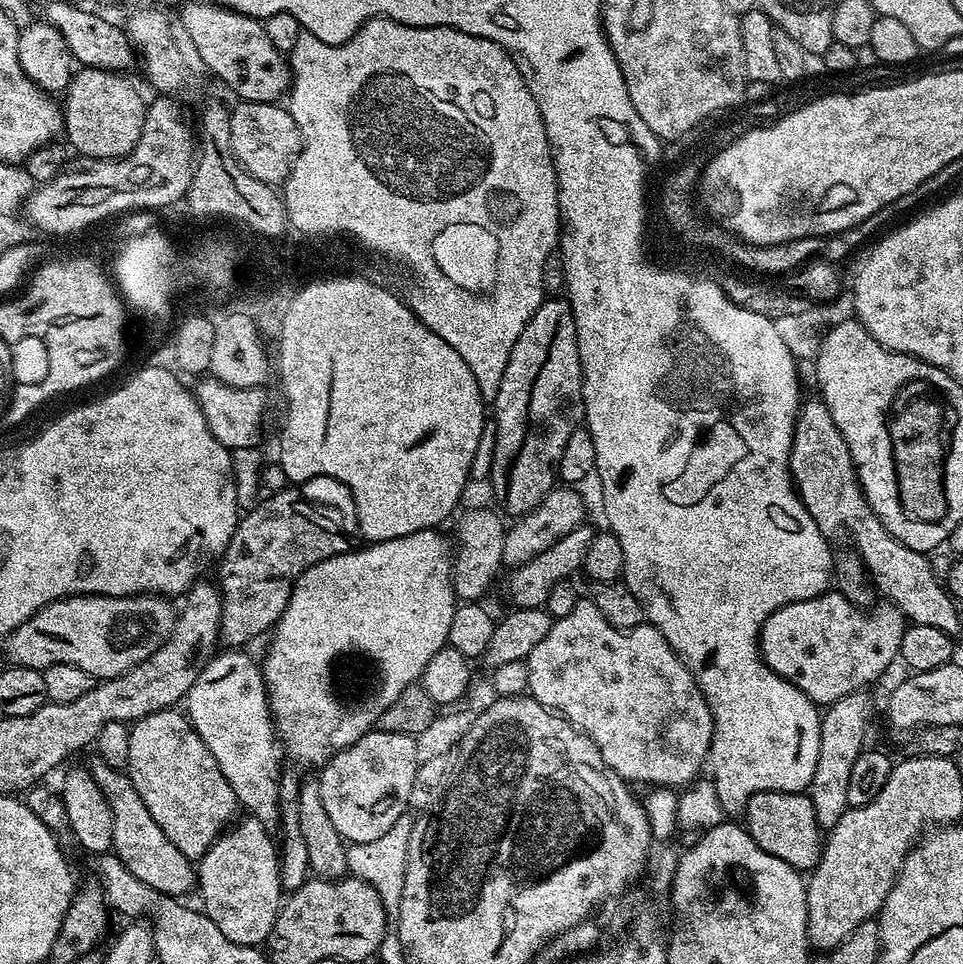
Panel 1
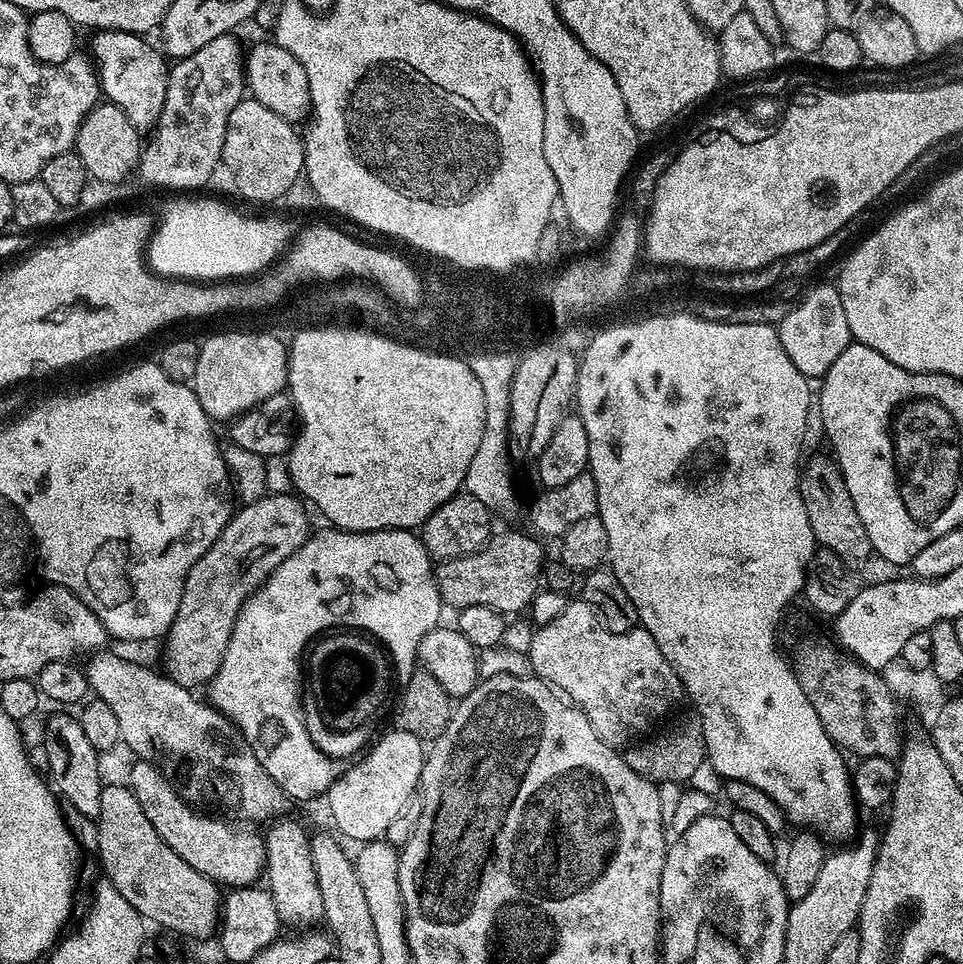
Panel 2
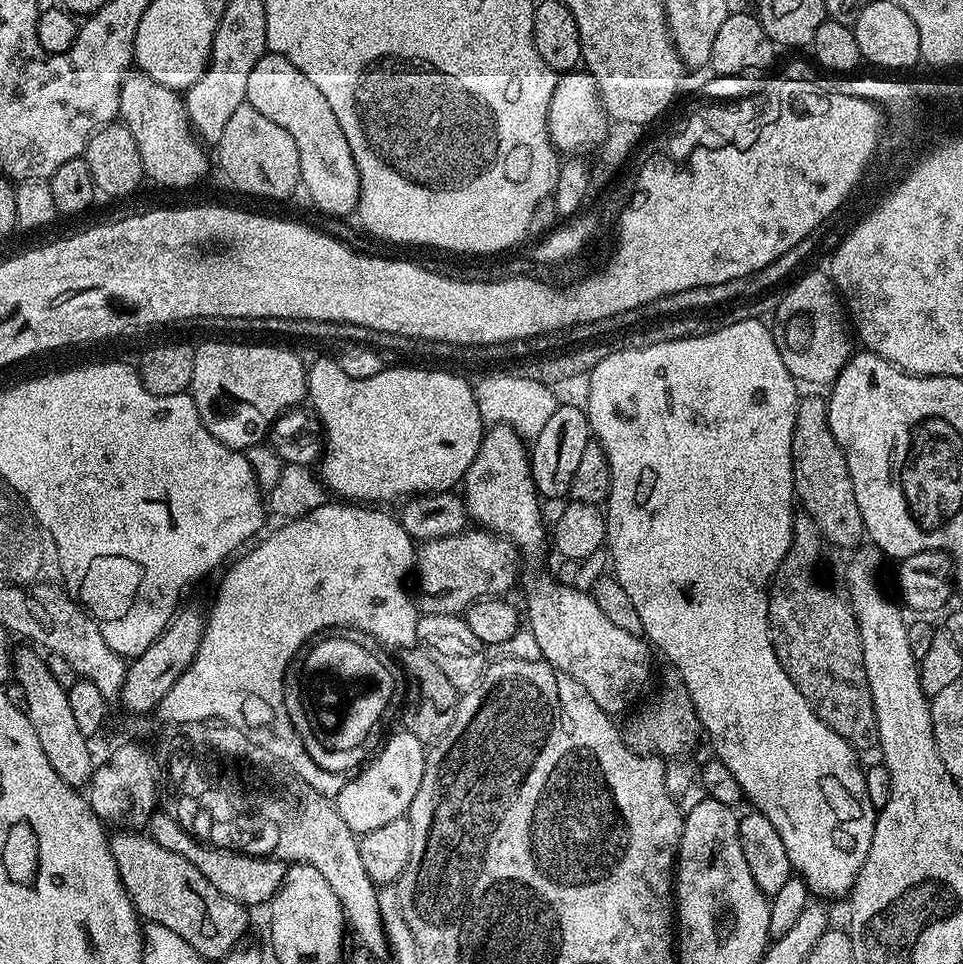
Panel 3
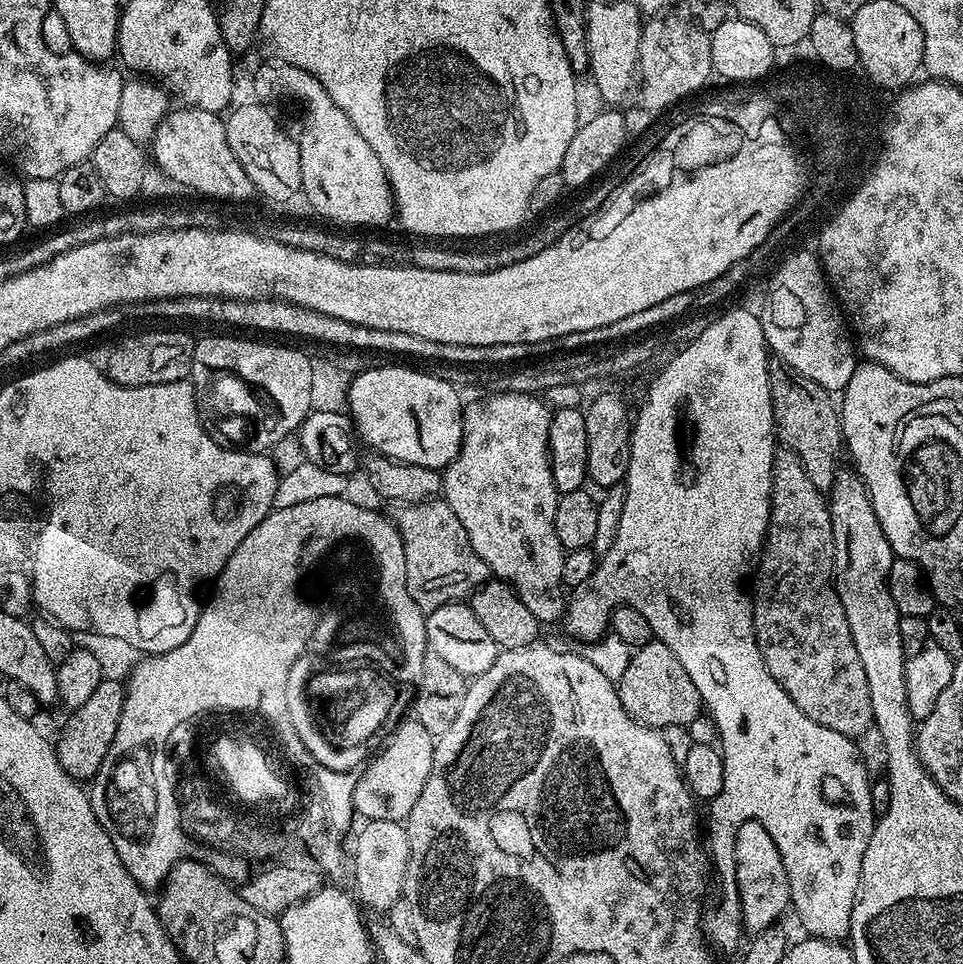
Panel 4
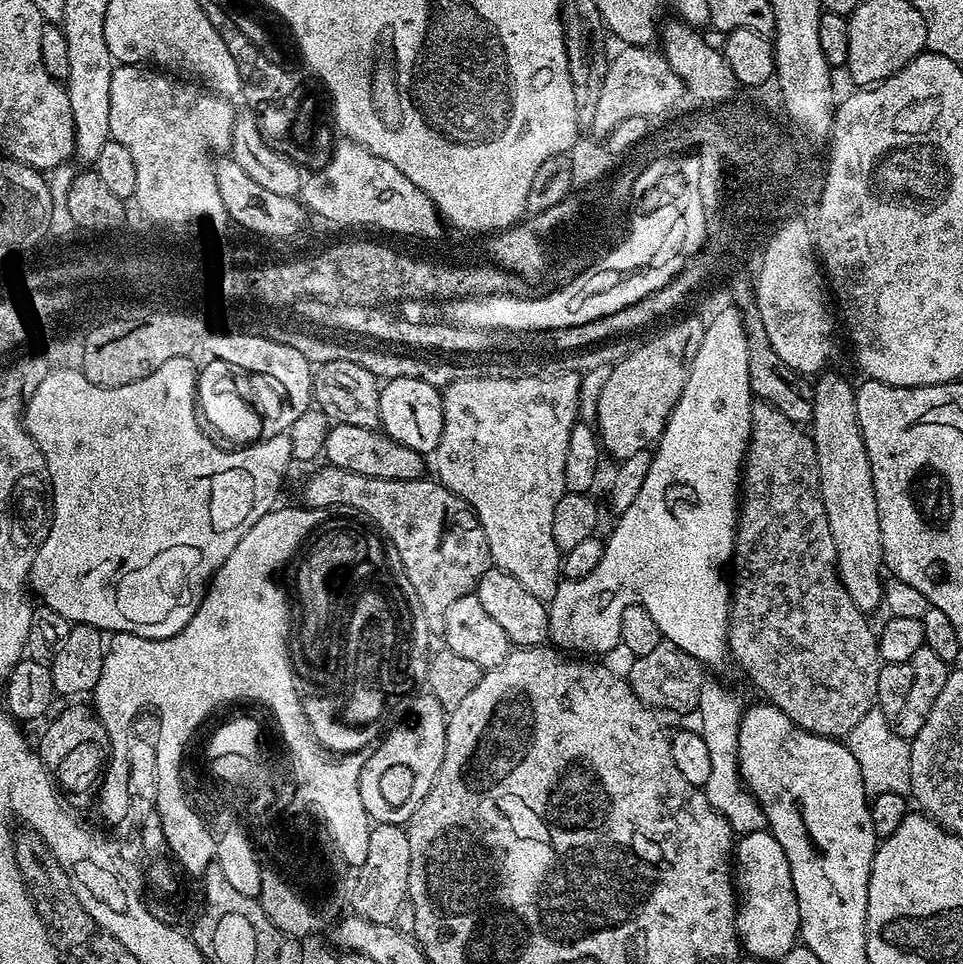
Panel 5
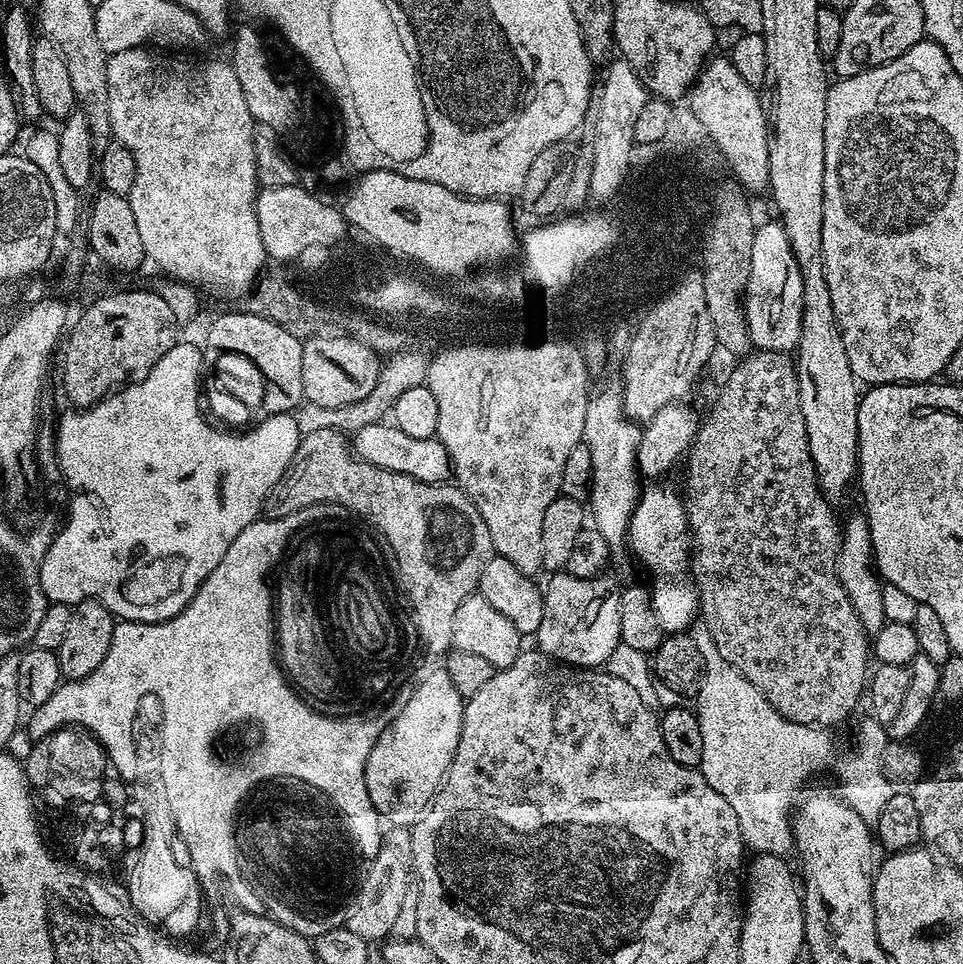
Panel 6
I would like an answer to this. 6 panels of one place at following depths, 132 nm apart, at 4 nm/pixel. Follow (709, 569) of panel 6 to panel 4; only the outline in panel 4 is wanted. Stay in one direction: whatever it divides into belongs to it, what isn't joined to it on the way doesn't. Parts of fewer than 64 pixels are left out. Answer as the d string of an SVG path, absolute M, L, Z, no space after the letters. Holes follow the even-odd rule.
M781 447L774 458L774 470L772 471L772 513L768 523L768 534L764 537L764 546L758 557L756 572L756 592L752 596L752 617L754 618L754 630L756 641L760 647L762 658L766 662L766 670L770 670L772 677L786 690L786 694L806 714L806 718L817 729L838 730L840 736L861 738L873 727L872 707L870 706L870 686L866 686L866 670L862 670L862 658L858 658L858 650L854 646L854 638L850 634L850 622L846 622L846 610L842 610L842 602L836 593L836 543L834 542L834 530L832 529L832 515L828 509L828 501L825 493L819 492L810 482L802 462L786 447Z

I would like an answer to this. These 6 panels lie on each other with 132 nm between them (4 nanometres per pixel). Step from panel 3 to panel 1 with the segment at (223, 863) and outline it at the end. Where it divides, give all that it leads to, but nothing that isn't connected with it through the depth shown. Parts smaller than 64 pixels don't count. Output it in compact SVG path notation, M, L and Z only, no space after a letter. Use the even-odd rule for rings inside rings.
M180 710L155 712L135 721L129 727L130 754L126 771L131 784L138 791L138 796L142 798L146 810L158 824L162 834L166 834L166 838L182 851L187 860L196 862L229 827L230 821L237 815L235 812L238 812L238 801L230 782L226 782L218 762L214 762L214 754L206 750L206 742L202 742L200 735L192 729L192 721L183 711L176 711Z

